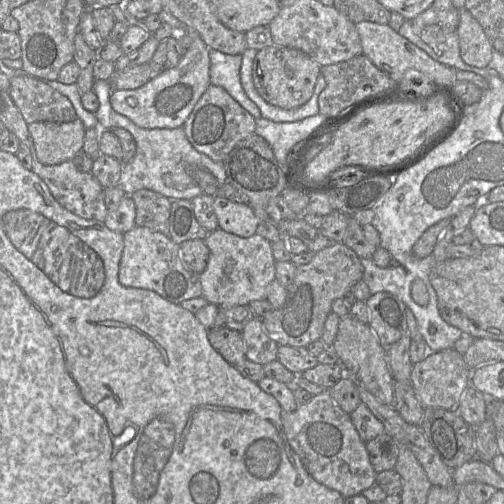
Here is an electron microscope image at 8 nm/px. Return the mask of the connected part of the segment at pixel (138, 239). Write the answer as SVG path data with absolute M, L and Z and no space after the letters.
M136 225L123 233L123 237L124 248L118 271L121 285L155 291L162 298L175 304L202 296L199 274L193 272L183 262L180 244L175 243L167 235Z

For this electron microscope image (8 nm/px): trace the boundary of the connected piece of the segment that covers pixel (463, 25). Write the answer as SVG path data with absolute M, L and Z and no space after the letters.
M467 9L460 11L457 27L463 61L475 67L486 67L493 56L493 46L483 28Z

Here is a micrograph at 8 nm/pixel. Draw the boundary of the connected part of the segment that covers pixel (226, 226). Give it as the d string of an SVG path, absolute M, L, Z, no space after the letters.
M214 197L212 207L217 217L218 228L244 238L256 234L257 218L248 204Z

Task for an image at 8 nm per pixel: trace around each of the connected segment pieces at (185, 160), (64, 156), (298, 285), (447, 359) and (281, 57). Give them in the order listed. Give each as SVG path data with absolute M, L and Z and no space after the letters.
M95 80L93 91L99 100L99 107L95 112L99 128L101 130L123 128L132 135L136 143L136 152L133 158L127 163L122 163L118 182L118 187L124 191L126 196L132 195L139 189L149 189L162 194L171 201L177 199L189 199L191 201L194 197L204 193L187 173L188 166L202 166L210 171L219 183L227 183L222 162L216 162L196 150L187 139L183 127L142 128L126 116L113 110L110 103L110 95L113 92L110 81Z
M77 117L70 122L34 122L28 124L30 141L34 144L37 158L44 165L56 165L72 160L80 151L83 151L86 128Z
M331 242L316 252L310 262L296 266L294 279L286 286L285 303L261 319L265 332L279 346L307 347L321 338L332 303L343 298L362 276L363 266L357 254L342 242Z
M455 348L429 352L426 357L413 364L410 381L416 397L423 408L443 408L458 412L461 398L470 385L471 369Z
M278 45L257 51L252 64L252 80L258 94L269 104L282 109L295 109L312 96L321 65L304 52Z

